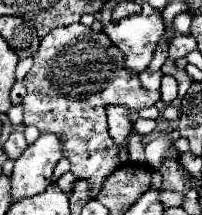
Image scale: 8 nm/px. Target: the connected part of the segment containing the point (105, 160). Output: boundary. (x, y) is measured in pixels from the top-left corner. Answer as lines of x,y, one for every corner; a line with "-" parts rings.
82,23
56,27
42,39
40,49
32,57
34,65
24,79
24,85
28,89
28,95
22,101
24,125
34,125
40,129
40,133
54,133
62,137
62,155
70,161
72,173
76,179
90,181
90,199
94,199
100,193
104,179
112,175
116,167
120,167
118,147
108,133
106,107
122,105
122,107
140,111
144,107
152,107
160,99
160,91
144,89
138,79
138,73
128,69
116,69
116,75
120,77
112,79
112,89
110,89
110,59
122,59
122,57
124,53
110,43
104,31
96,33
90,27
84,27

